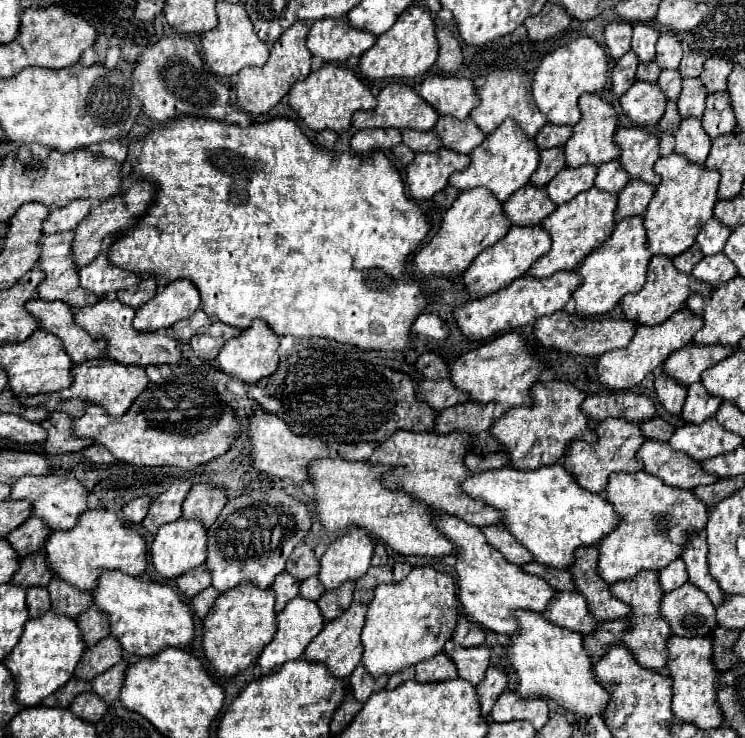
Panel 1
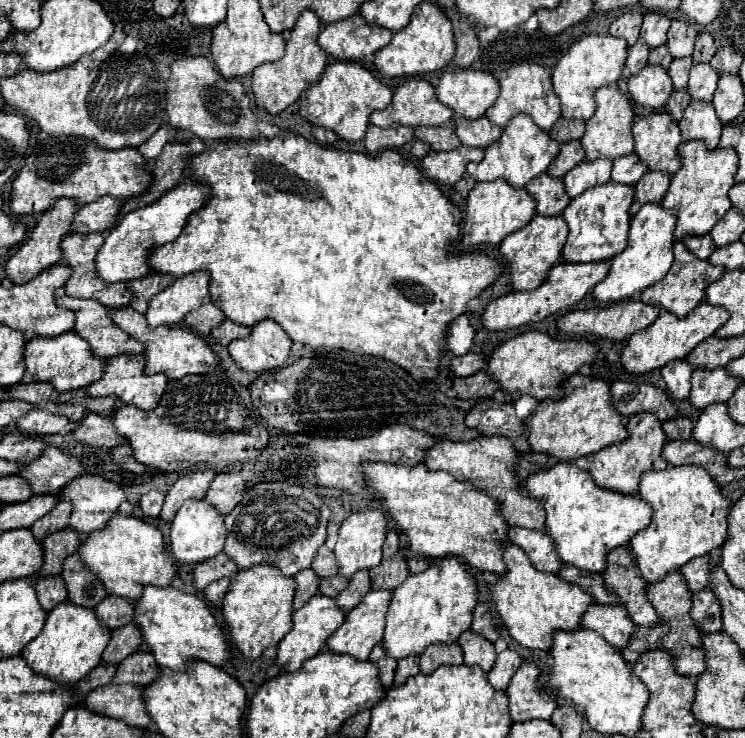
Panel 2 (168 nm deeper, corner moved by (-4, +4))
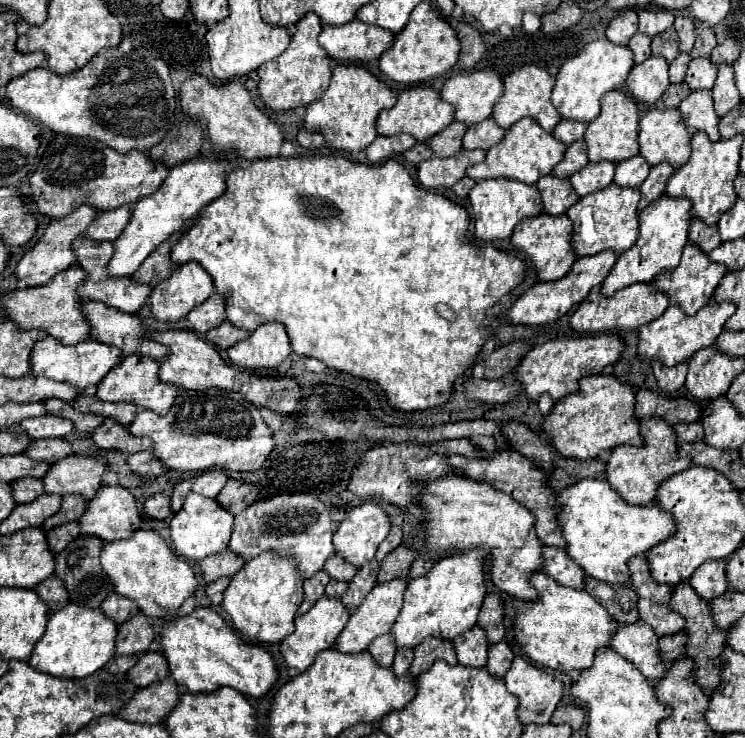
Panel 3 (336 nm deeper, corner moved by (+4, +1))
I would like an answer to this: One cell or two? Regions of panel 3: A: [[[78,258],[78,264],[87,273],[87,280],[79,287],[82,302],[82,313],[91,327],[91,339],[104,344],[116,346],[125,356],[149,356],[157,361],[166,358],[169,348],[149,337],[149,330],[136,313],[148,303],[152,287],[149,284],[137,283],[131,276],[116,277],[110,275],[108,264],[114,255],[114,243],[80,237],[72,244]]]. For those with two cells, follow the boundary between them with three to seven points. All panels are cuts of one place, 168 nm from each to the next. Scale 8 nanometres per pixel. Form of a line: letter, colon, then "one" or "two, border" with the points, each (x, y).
A: two, border (84, 300), (102, 301), (121, 311), (135, 313)

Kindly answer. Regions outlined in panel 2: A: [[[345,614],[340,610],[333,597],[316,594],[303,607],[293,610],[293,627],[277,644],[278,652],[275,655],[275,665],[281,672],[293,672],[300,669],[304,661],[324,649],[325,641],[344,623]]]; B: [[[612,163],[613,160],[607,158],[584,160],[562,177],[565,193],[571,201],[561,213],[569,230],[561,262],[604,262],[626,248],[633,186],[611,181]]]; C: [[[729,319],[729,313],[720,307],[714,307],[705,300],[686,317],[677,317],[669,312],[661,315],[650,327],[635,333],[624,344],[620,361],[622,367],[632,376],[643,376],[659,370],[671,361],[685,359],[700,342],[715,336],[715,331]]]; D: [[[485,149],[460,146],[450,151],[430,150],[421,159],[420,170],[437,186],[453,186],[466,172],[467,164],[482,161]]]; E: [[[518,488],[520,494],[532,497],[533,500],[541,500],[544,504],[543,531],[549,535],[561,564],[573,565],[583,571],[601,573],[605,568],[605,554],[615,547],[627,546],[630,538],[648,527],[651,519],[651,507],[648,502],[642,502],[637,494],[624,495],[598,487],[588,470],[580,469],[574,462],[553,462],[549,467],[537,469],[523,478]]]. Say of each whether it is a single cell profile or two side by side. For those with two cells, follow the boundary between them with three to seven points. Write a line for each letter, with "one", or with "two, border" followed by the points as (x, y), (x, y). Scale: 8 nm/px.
A: one
B: two, border (610, 181), (587, 188), (571, 198)
C: one
D: one
E: one

